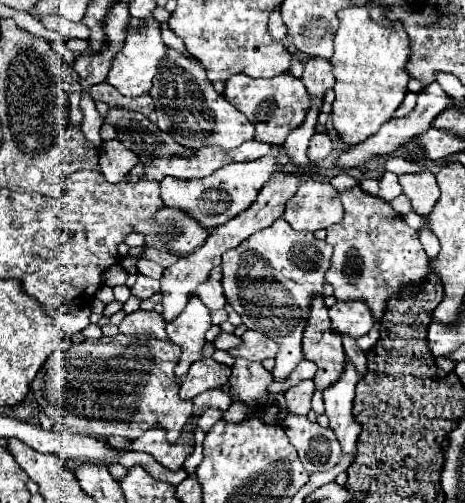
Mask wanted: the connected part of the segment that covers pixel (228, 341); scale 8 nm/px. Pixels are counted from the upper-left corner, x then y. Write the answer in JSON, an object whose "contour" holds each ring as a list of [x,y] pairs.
{"contour":[[[219,333],[213,341],[215,349],[221,349],[221,351],[227,351],[231,347],[237,347],[241,343],[241,339],[237,335],[231,335],[231,333]]]}

